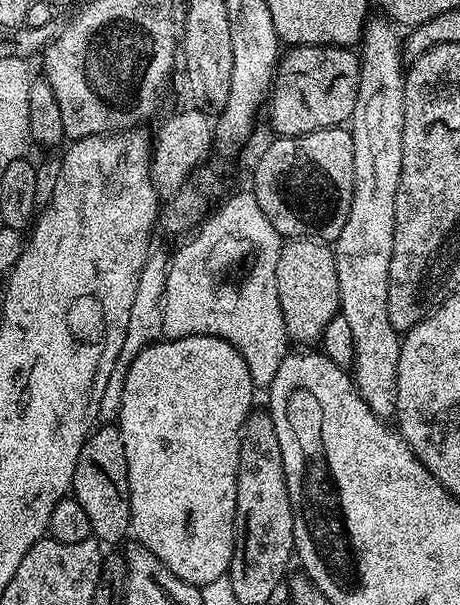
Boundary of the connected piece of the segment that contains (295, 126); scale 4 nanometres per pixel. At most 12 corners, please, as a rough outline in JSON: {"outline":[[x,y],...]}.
{"outline":[[289,46],[267,114],[294,138],[348,123],[361,60],[347,46]]}

